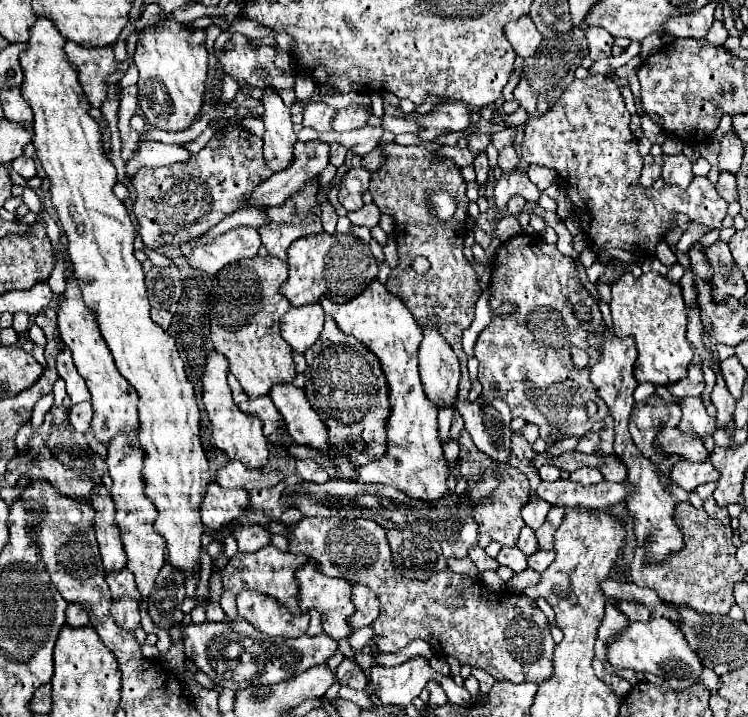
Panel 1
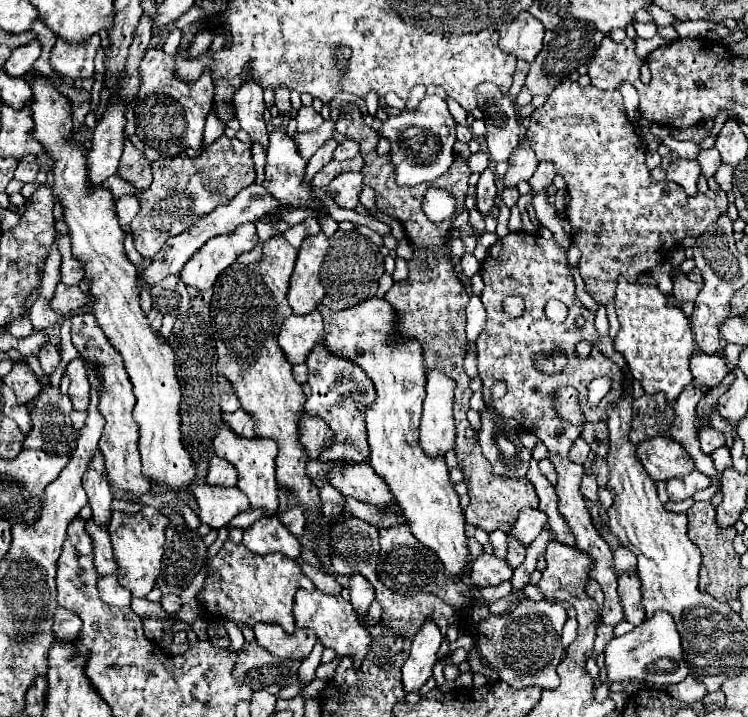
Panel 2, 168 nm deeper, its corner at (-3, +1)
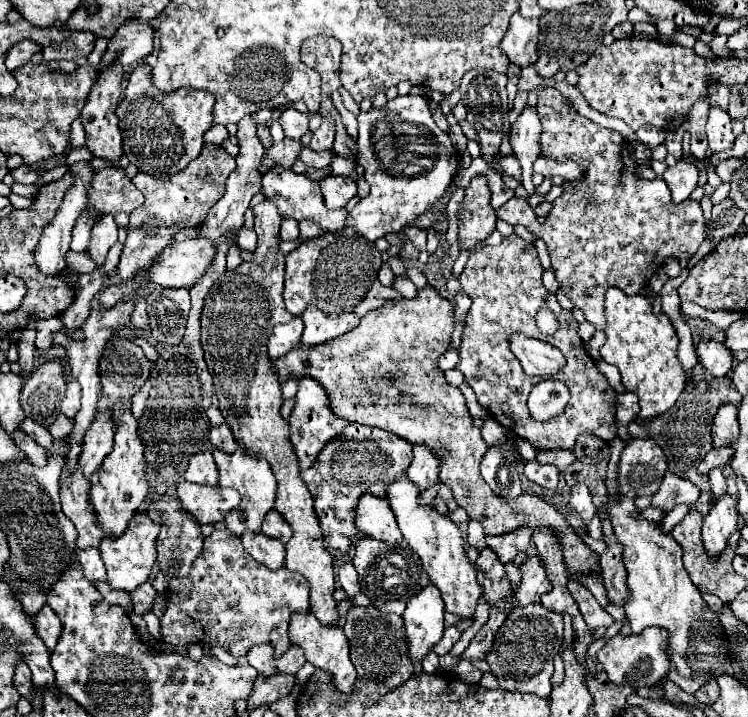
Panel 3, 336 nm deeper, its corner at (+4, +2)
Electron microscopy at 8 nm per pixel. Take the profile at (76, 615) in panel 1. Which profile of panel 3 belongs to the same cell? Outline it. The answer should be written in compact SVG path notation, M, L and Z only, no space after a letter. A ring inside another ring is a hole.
M44 605L42 611L36 617L36 631L38 637L46 643L46 647L52 651L60 639L62 633L62 623L58 619L58 615L52 611L50 605Z

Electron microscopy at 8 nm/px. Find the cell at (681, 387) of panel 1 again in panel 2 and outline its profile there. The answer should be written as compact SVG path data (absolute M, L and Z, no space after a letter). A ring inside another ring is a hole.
M699 352L699 354L692 356L689 367L692 375L695 376L695 382L699 386L707 386L707 388L717 386L725 378L725 374L729 372L725 358L721 354Z

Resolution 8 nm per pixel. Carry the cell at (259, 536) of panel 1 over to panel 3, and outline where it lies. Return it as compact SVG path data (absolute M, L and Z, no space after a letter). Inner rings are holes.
M246 531L240 535L240 541L246 549L248 555L252 555L258 563L270 567L270 569L278 569L284 565L284 543L280 539L268 537L264 533L252 533Z

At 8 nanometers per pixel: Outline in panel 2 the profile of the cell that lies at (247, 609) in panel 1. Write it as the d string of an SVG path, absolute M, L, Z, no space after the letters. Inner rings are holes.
M255 624L253 630L261 648L265 648L271 656L289 660L305 660L317 640L311 630L297 630L293 636L289 636L277 624Z

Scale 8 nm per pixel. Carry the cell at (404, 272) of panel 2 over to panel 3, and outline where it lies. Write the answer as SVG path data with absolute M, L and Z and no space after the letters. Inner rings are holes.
M396 275L396 277L394 277L392 287L394 287L400 295L404 295L404 297L416 297L416 285L414 285L408 277Z

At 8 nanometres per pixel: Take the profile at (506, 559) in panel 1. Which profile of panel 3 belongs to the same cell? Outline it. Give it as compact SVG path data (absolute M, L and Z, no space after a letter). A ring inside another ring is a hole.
M470 521L470 523L468 523L466 541L468 541L472 547L476 547L478 551L482 551L482 549L488 547L488 545L486 545L486 535L484 535L484 529L482 529L480 521Z

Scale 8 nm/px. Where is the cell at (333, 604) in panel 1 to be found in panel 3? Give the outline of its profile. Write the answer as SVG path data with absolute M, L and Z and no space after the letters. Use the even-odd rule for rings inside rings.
M312 611L308 613L294 613L290 619L290 643L300 645L304 649L306 661L310 661L312 665L316 665L318 669L326 669L332 673L332 683L336 685L336 689L340 689L342 693L350 693L354 679L356 679L356 669L348 657L348 639L344 635L344 629L340 625L324 625L320 623Z

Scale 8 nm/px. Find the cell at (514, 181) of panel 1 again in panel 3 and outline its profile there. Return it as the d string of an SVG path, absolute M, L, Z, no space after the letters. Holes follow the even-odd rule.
M526 105L518 121L512 125L510 145L512 145L512 155L518 159L522 169L522 185L530 195L534 193L534 183L532 183L534 159L541 154L541 132L542 126L536 115L536 109ZM518 147L520 151L516 151Z

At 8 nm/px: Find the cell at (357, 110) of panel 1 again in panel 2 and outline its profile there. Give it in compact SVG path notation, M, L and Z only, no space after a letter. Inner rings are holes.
M327 120L327 122L323 122L323 126L319 126L313 132L307 132L307 134L299 134L297 132L293 136L293 142L295 142L299 154L303 154L303 158L309 160L317 152L317 148L323 146L323 142L333 136L333 132L335 132L335 122Z

